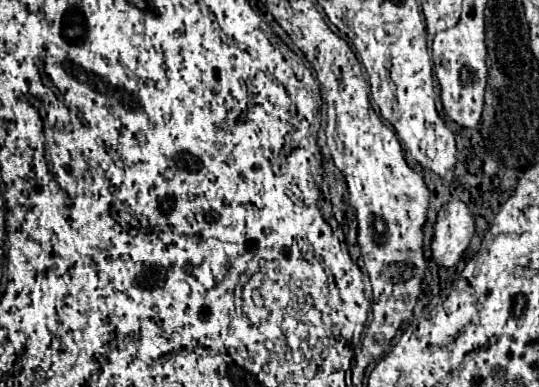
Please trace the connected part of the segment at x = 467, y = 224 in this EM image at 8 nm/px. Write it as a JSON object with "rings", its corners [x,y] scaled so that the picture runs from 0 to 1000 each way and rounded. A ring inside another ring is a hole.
{"rings":[[[861,525],[824,530],[805,576],[801,669],[816,690],[842,690],[872,633],[879,607],[879,566]]]}

